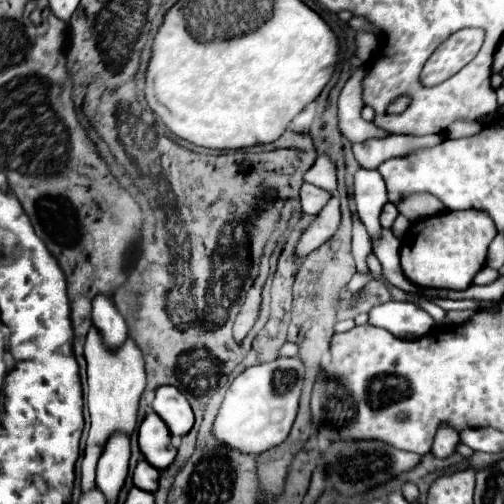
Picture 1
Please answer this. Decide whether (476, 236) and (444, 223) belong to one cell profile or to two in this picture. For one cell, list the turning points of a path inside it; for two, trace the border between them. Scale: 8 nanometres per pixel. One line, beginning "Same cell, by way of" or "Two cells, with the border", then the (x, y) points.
Same cell, by way of (469, 237), (458, 237)

